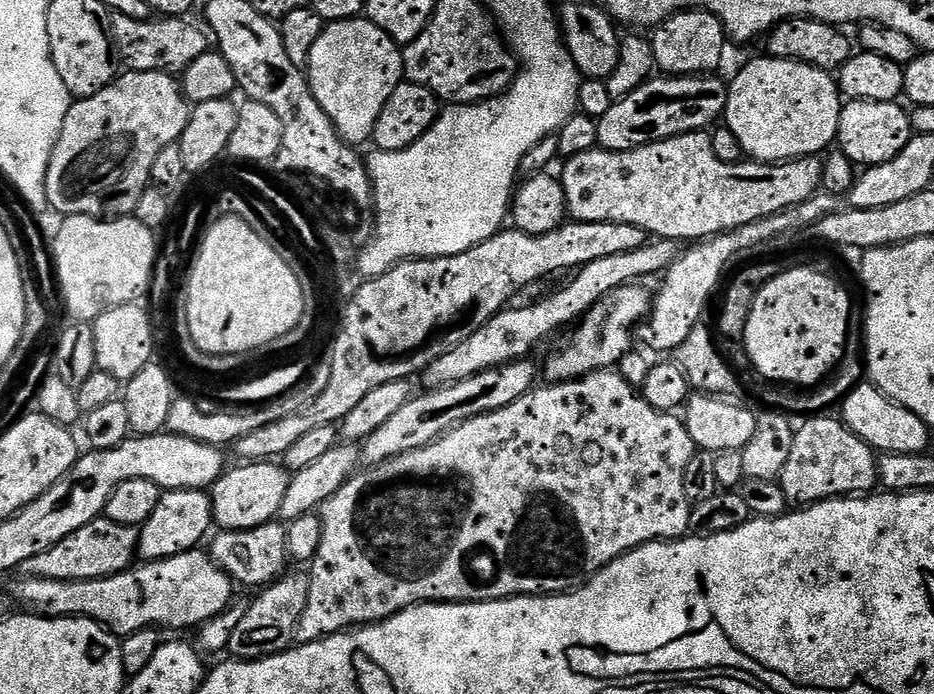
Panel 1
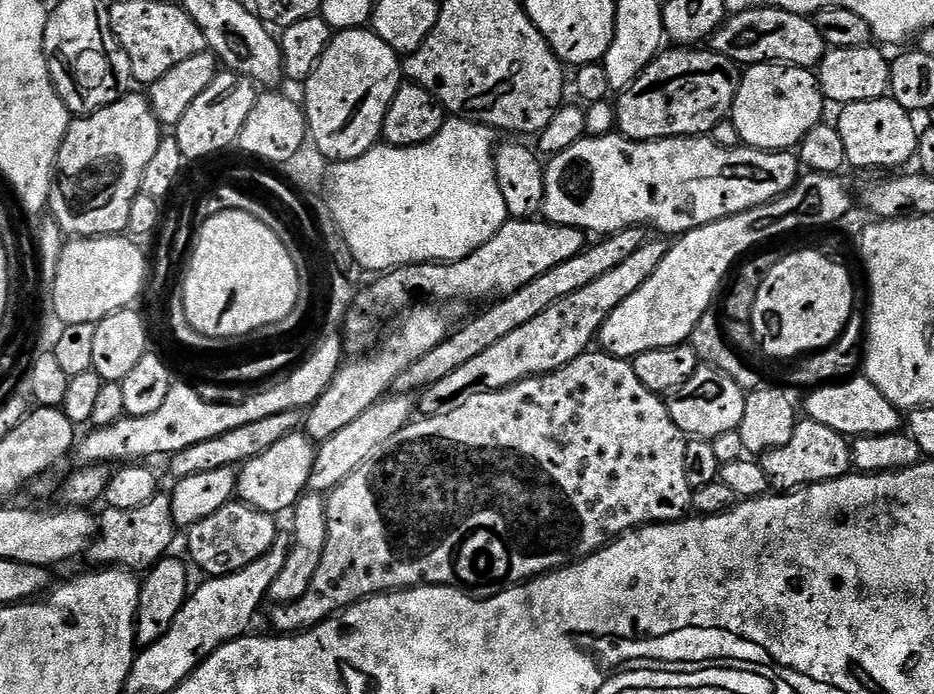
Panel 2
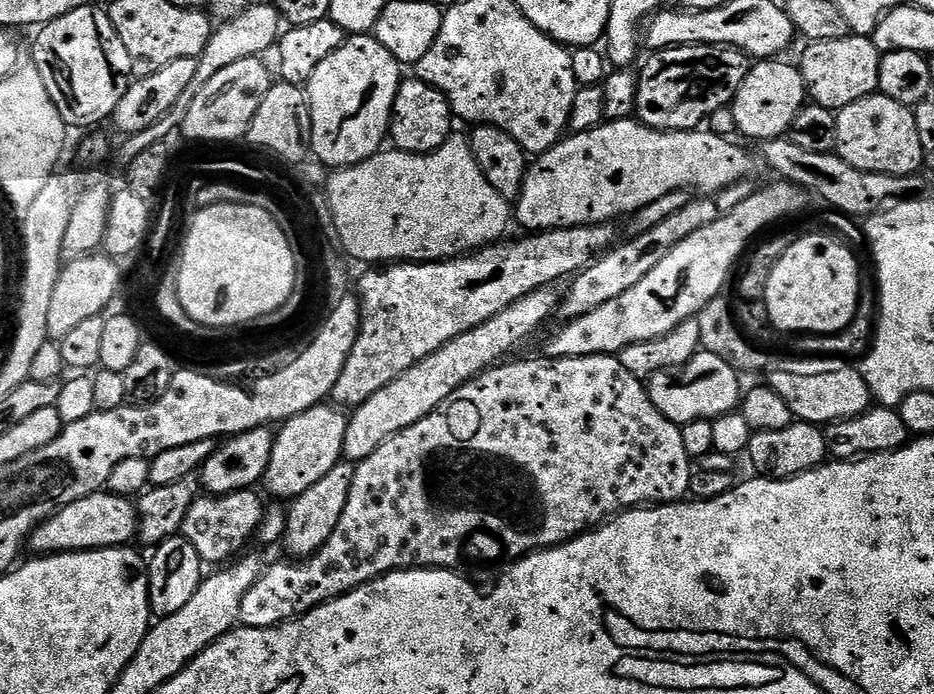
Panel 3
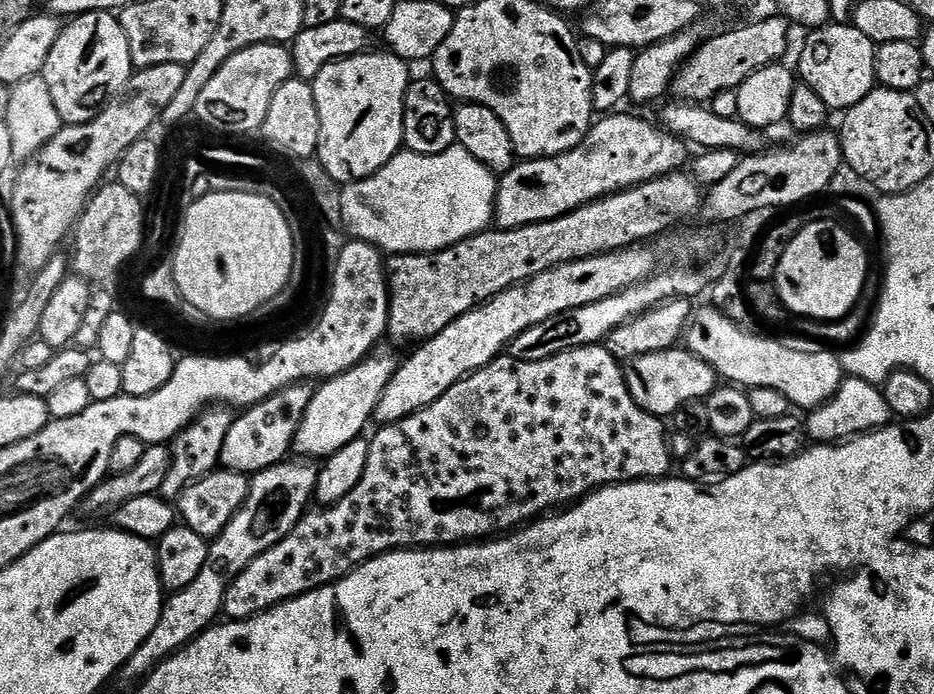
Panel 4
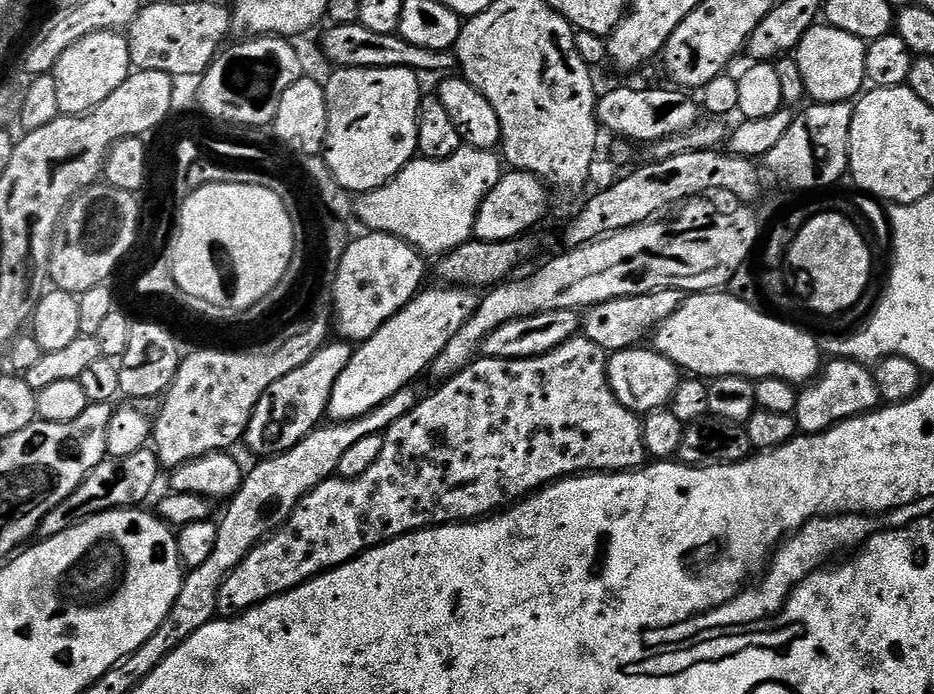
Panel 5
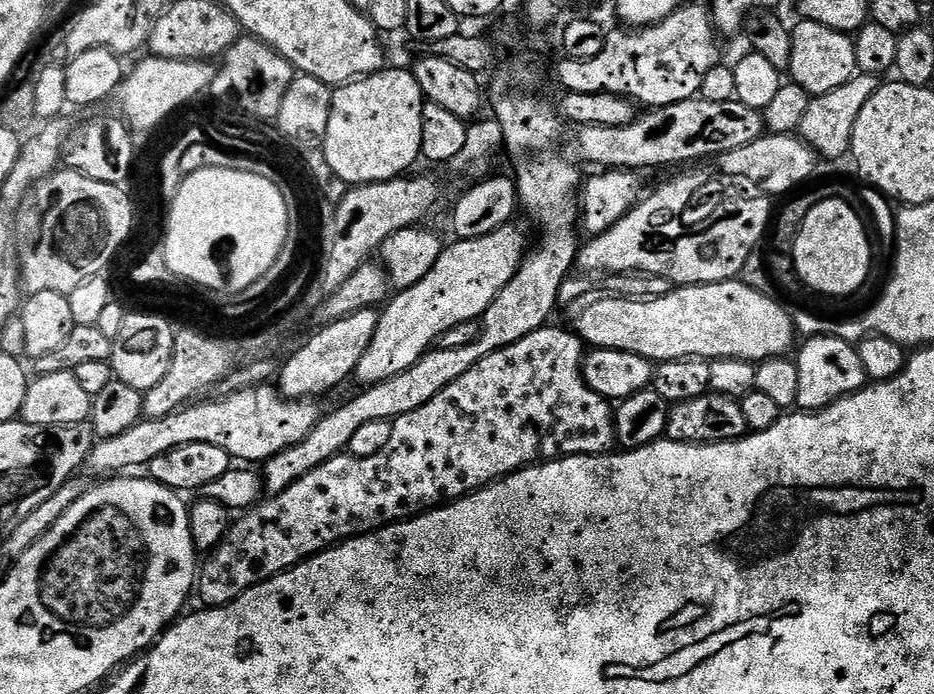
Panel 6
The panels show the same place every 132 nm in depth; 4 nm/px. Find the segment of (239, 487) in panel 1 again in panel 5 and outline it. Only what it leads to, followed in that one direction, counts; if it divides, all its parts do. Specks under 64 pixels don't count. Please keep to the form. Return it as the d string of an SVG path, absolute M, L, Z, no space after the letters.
M440 286L416 293L408 305L394 318L390 318L369 340L363 341L353 351L346 370L342 370L334 390L330 394L327 415L333 421L343 422L370 414L386 398L394 398L398 390L409 387L446 350L446 342L462 330L462 326L474 315L478 296L468 286Z

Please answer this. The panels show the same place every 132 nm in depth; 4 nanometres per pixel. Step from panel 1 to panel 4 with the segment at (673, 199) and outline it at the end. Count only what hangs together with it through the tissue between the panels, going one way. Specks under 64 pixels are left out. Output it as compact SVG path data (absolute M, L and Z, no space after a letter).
M608 114L597 119L588 131L588 137L574 150L557 156L544 156L541 160L524 160L516 167L499 177L496 189L495 223L501 229L525 228L528 224L541 224L559 216L568 216L587 204L612 196L615 192L624 192L639 184L650 182L654 178L679 172L689 163L689 145L676 136L665 132L663 128L648 120L639 120L636 116Z

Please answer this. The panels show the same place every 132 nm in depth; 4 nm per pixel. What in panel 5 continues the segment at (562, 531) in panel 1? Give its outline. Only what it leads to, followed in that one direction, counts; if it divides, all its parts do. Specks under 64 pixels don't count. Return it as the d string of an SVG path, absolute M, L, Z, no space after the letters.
M577 334L562 346L550 350L544 356L531 356L525 360L486 360L477 358L471 364L467 364L456 376L445 379L444 384L437 392L432 392L428 397L421 399L398 422L391 424L384 436L382 454L378 454L378 462L353 480L333 478L323 480L310 494L306 494L298 502L298 506L281 528L277 528L267 540L256 545L238 562L236 569L229 574L226 582L222 582L222 590L218 590L217 613L221 617L231 618L242 612L249 612L255 604L266 602L275 596L286 594L298 586L302 586L307 580L313 580L324 572L331 572L333 568L350 562L355 556L369 552L380 544L391 540L397 540L399 536L405 536L411 532L417 532L423 528L434 528L437 524L455 524L478 520L486 516L499 513L501 510L521 501L526 496L533 495L542 488L555 484L570 476L581 474L595 474L597 472L635 472L637 468L643 468L649 459L648 451L644 445L644 425L637 413L626 410L608 385L608 357L609 353L602 350L602 346L594 346L583 334Z

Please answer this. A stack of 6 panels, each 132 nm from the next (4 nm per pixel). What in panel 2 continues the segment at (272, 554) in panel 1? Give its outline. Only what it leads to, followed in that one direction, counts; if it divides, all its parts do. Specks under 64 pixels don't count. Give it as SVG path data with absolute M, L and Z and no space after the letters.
M230 502L222 506L222 510L214 510L210 518L202 518L202 522L194 522L194 526L186 530L189 556L187 559L193 565L196 563L208 578L234 574L250 566L250 562L262 558L262 554L266 554L266 550L274 546L278 531L276 520L277 517L271 512L260 512L243 502Z

